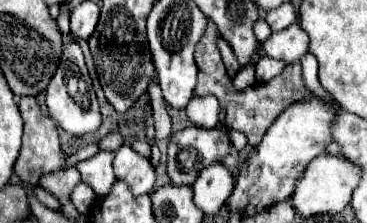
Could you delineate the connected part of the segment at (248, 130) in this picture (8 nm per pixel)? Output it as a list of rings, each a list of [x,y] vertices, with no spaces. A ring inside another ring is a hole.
[[[208,23],[208,29],[206,29],[206,33],[202,37],[202,43],[196,47],[196,59],[202,59],[202,61],[200,61],[200,67],[198,67],[198,83],[194,87],[194,95],[196,97],[214,95],[220,101],[222,109],[226,111],[224,123],[230,129],[244,133],[252,147],[256,147],[262,141],[264,133],[274,123],[274,119],[284,111],[284,107],[288,107],[294,101],[302,101],[302,99],[306,99],[310,95],[310,91],[306,89],[306,85],[302,81],[300,63],[288,65],[280,75],[276,75],[268,83],[254,83],[248,89],[238,91],[234,87],[234,81],[228,75],[222,59],[218,57],[218,51],[216,51],[216,27],[212,23]],[[204,41],[208,41],[208,43],[204,43]],[[208,59],[212,59],[212,61],[208,61]]]

